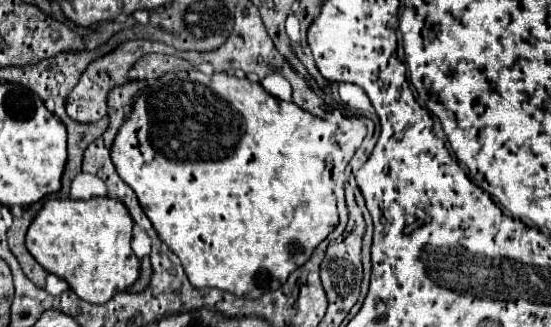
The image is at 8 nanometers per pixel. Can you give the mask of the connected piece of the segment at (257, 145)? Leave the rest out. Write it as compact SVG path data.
M198 69L190 71L178 71L168 73L162 79L148 85L134 101L132 115L124 121L120 127L120 133L116 135L114 147L112 147L112 161L116 165L116 171L124 183L128 183L134 193L138 195L138 201L152 221L154 229L158 231L160 239L170 247L172 253L176 253L182 261L182 267L194 287L216 287L228 293L234 293L238 297L248 299L260 299L266 293L272 293L284 285L288 275L304 265L312 251L336 229L338 225L338 207L336 207L336 195L332 189L332 149L334 149L334 133L336 125L332 125L326 119L314 117L308 111L300 109L294 103L280 101L278 97L264 91L260 83L250 83L248 79L238 79L228 73L214 73L204 75Z

